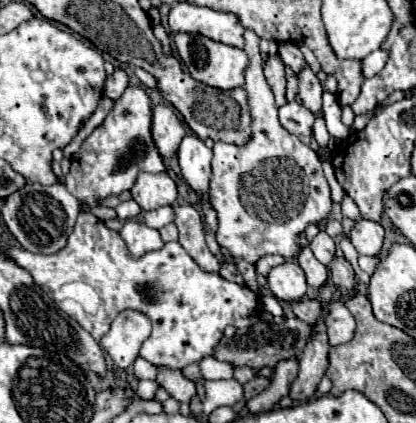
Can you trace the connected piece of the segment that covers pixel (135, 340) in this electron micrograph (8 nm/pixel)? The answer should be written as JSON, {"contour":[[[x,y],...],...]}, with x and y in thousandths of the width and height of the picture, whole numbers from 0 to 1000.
{"contour":[[[293,735],[274,754],[264,783],[240,801],[250,830],[269,844],[279,868],[303,872],[332,844],[341,811],[361,792],[361,754],[337,735]]]}

